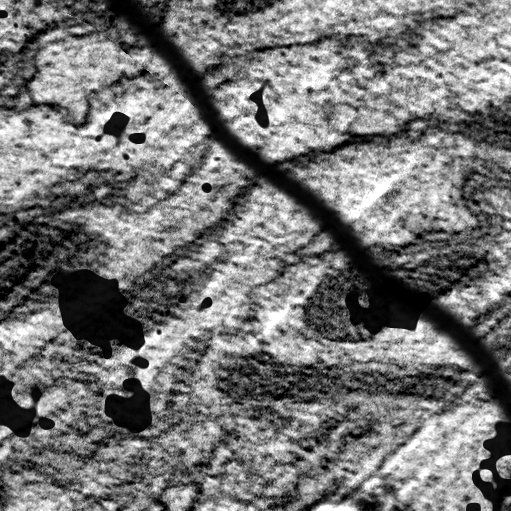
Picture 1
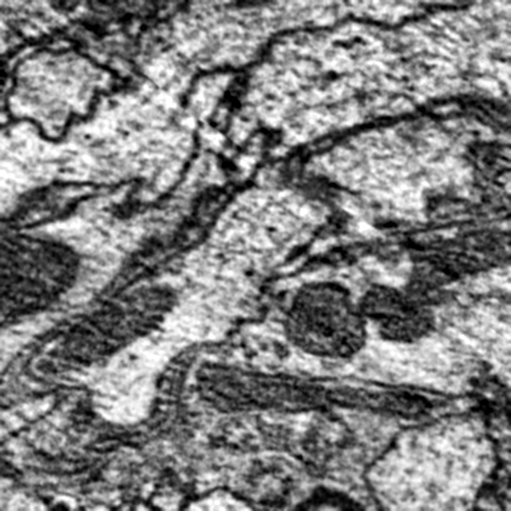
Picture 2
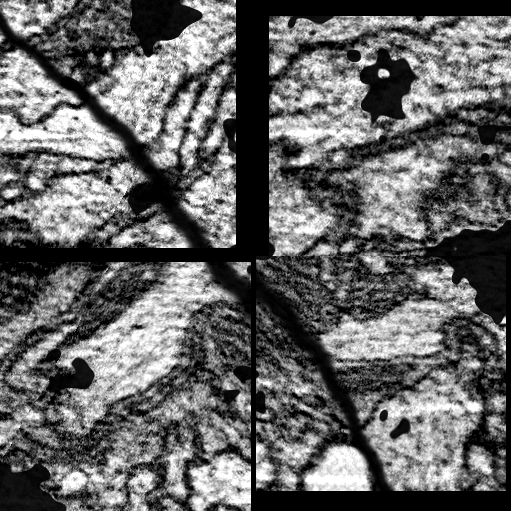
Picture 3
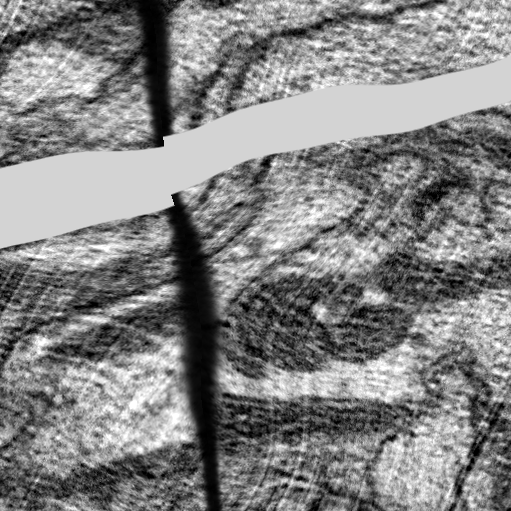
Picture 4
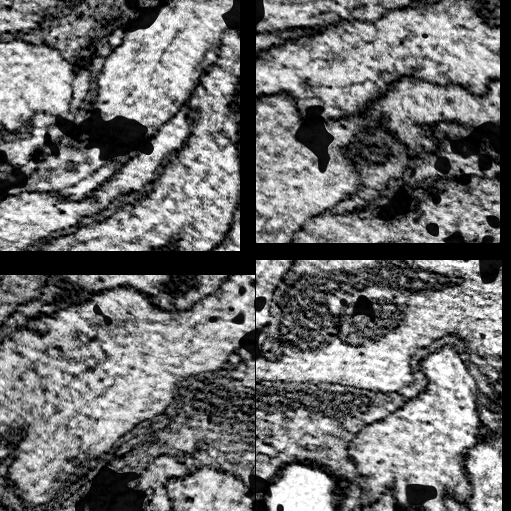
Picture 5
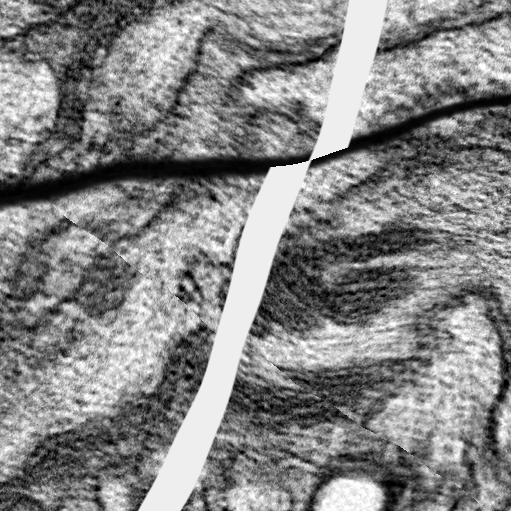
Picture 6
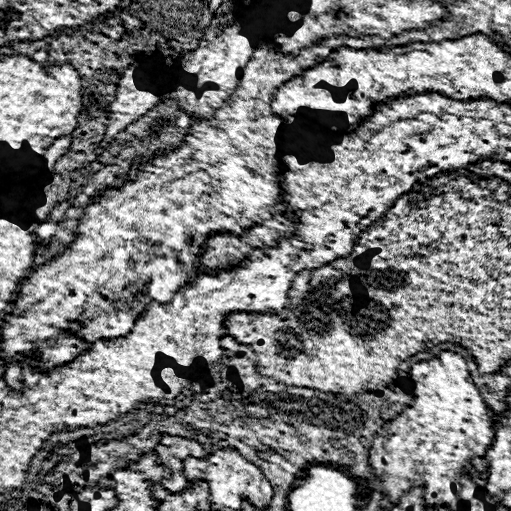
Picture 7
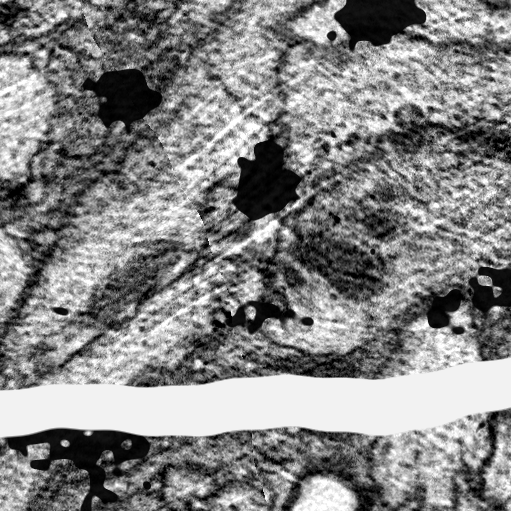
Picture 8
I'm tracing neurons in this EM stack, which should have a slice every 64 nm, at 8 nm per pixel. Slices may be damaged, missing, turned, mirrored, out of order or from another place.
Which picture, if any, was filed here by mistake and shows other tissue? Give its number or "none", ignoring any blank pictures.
none

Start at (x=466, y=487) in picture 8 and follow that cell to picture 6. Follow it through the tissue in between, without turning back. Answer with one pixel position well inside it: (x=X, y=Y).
(x=491, y=497)

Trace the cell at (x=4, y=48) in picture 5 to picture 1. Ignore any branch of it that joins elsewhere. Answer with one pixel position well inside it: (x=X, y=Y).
(x=69, y=70)

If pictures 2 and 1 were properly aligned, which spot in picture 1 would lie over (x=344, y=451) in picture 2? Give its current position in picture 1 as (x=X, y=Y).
(x=359, y=441)

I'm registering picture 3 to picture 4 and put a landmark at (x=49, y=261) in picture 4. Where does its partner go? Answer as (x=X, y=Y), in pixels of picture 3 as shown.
(x=33, y=224)

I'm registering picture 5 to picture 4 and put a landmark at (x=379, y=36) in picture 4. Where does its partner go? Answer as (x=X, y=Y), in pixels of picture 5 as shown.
(x=376, y=39)

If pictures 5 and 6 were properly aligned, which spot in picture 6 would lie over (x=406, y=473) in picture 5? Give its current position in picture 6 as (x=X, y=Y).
(x=429, y=447)

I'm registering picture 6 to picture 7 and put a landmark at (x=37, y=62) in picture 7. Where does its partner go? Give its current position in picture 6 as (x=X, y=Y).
(x=12, y=63)

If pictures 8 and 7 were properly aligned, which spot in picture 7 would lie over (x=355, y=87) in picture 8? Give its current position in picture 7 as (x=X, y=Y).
(x=369, y=157)

